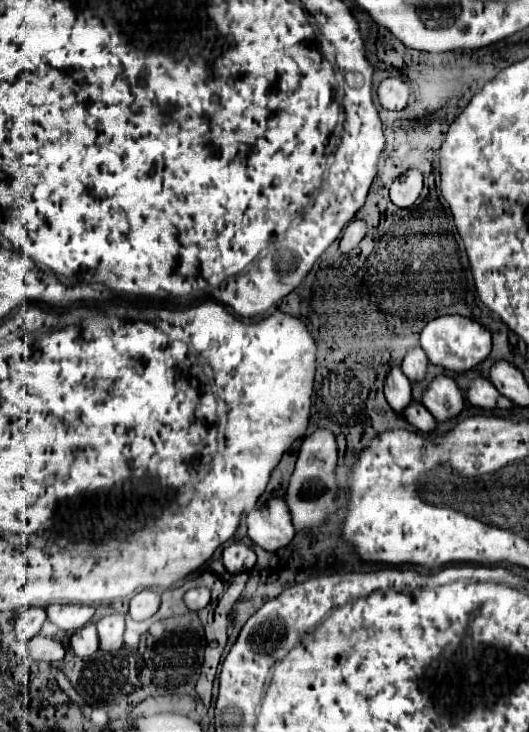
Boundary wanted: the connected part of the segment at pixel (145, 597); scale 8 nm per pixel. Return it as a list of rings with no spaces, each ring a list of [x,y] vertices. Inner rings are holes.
[[[140,591],[138,595],[132,597],[130,601],[130,615],[134,621],[144,621],[150,619],[160,607],[160,593],[156,591]]]

